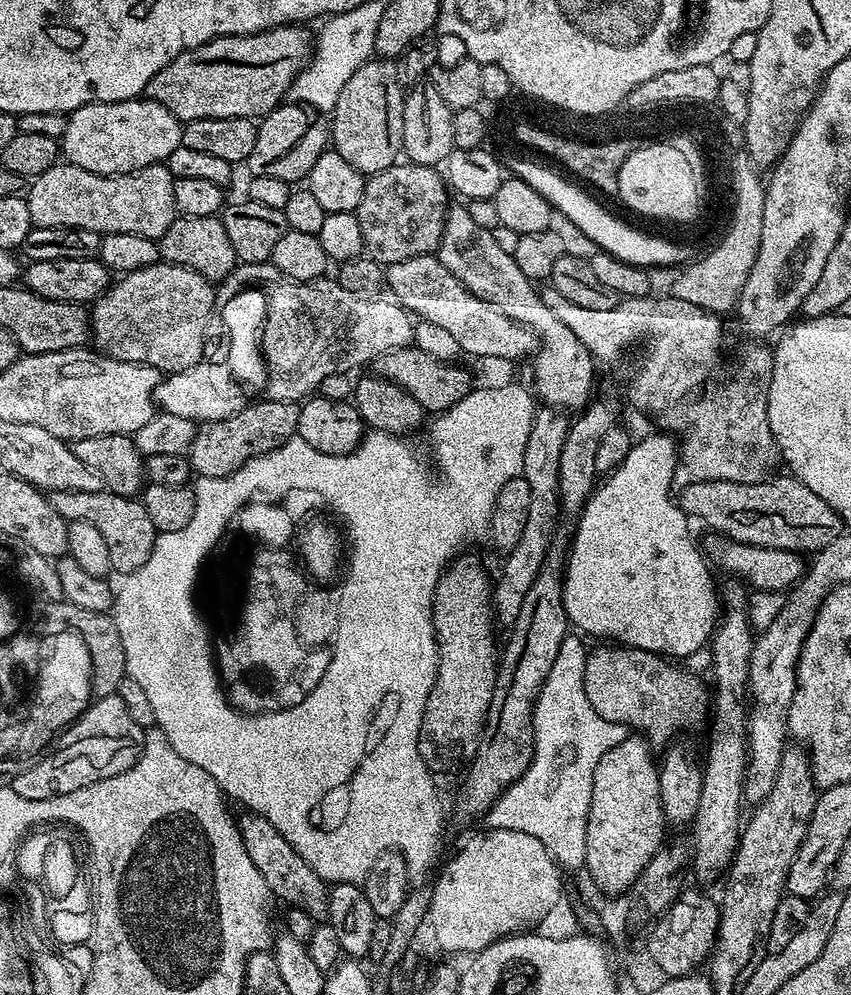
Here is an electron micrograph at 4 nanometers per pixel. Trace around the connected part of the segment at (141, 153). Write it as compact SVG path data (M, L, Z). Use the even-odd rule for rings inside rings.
M147 98L119 100L109 104L83 104L68 116L66 134L62 141L62 156L67 163L82 166L82 170L103 176L121 176L127 172L137 172L151 164L165 163L168 156L181 147L181 127L182 121L170 114L166 106Z

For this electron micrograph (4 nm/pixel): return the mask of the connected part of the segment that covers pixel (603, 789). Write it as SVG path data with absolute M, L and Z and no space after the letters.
M630 734L618 742L614 750L606 750L606 754L602 754L602 762L598 762L594 770L594 790L586 822L584 868L601 893L627 893L638 874L646 870L646 862L650 862L665 843L660 769L652 752L653 745L645 737Z

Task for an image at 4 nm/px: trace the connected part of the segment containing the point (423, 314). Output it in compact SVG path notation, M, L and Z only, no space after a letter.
M435 255L415 256L387 265L386 288L396 303L410 314L434 322L434 326L442 326L442 330L450 330L461 353L485 356L488 360L520 360L523 356L531 357L538 347L537 333L502 314L498 306L466 290Z

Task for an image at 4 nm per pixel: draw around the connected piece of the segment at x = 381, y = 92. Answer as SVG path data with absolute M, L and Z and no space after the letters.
M373 58L367 60L362 67L354 70L350 82L342 86L342 94L338 94L338 102L330 114L330 144L350 166L354 166L365 174L375 174L386 170L397 163L404 147L402 122L404 121L405 89L400 86L396 64L388 58Z

